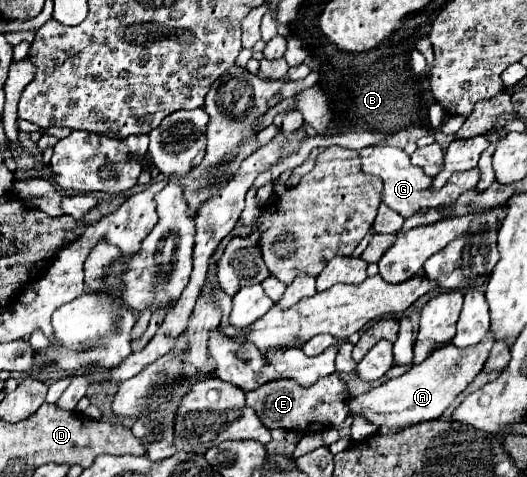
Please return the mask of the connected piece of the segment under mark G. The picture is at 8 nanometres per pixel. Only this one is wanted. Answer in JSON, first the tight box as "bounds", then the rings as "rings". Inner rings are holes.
{"bounds":[359,145,479,219],"rings":[[[375,145],[375,147],[365,147],[359,153],[361,153],[361,161],[363,161],[363,171],[371,173],[371,175],[379,175],[383,179],[383,203],[389,209],[397,211],[403,219],[407,219],[415,213],[427,213],[429,209],[449,207],[459,199],[461,193],[475,189],[475,185],[479,181],[479,169],[473,169],[469,173],[455,173],[451,177],[451,181],[437,191],[437,189],[433,189],[431,177],[427,177],[421,167],[411,165],[409,155],[399,147]]]}

